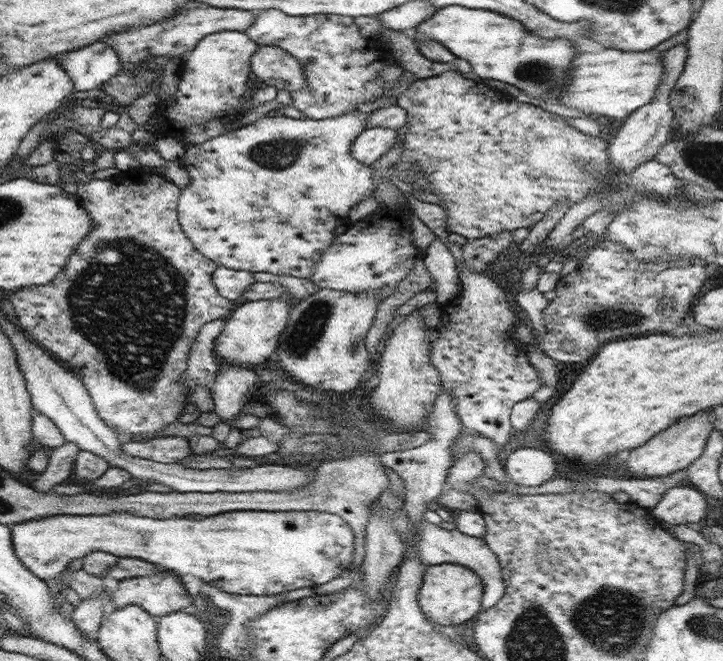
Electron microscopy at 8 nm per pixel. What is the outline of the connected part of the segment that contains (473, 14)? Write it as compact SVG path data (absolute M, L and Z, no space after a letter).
M448 5L437 9L434 16L426 18L415 30L416 43L419 40L442 43L456 57L470 62L481 79L500 80L532 98L555 103L559 103L558 96L570 80L572 60L577 54L570 40L545 40L529 32L520 21L488 9Z

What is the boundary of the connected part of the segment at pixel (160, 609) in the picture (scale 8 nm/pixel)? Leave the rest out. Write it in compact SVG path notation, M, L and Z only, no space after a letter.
M165 569L152 576L120 580L118 589L112 592L111 608L124 608L128 604L138 604L158 619L190 606L192 596L186 590L181 576Z

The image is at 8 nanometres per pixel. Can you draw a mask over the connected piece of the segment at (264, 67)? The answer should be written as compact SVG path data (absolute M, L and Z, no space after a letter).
M258 45L250 59L251 71L266 84L277 90L292 92L306 85L300 62L289 52L272 45Z

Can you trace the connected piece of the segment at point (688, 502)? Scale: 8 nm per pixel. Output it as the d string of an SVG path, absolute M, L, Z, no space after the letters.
M674 486L666 490L660 502L650 510L651 516L664 521L670 526L691 526L703 521L706 515L707 504L705 494L693 486Z

